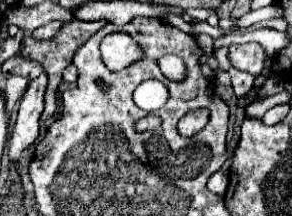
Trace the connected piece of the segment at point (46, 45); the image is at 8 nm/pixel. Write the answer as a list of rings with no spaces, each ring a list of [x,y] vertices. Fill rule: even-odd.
[[[72,20],[72,22],[66,22],[64,28],[60,30],[60,34],[56,36],[56,40],[36,40],[34,36],[30,36],[28,32],[22,36],[22,44],[20,44],[20,50],[18,50],[18,56],[26,58],[26,60],[36,60],[42,64],[44,72],[48,74],[48,86],[45,93],[45,107],[40,118],[40,128],[45,127],[45,121],[54,115],[57,111],[57,99],[56,88],[58,84],[62,82],[62,72],[64,68],[72,62],[78,46],[82,46],[82,42],[86,42],[94,32],[98,32],[104,24],[108,24],[108,20],[100,20],[100,22],[82,22],[82,20]]]

